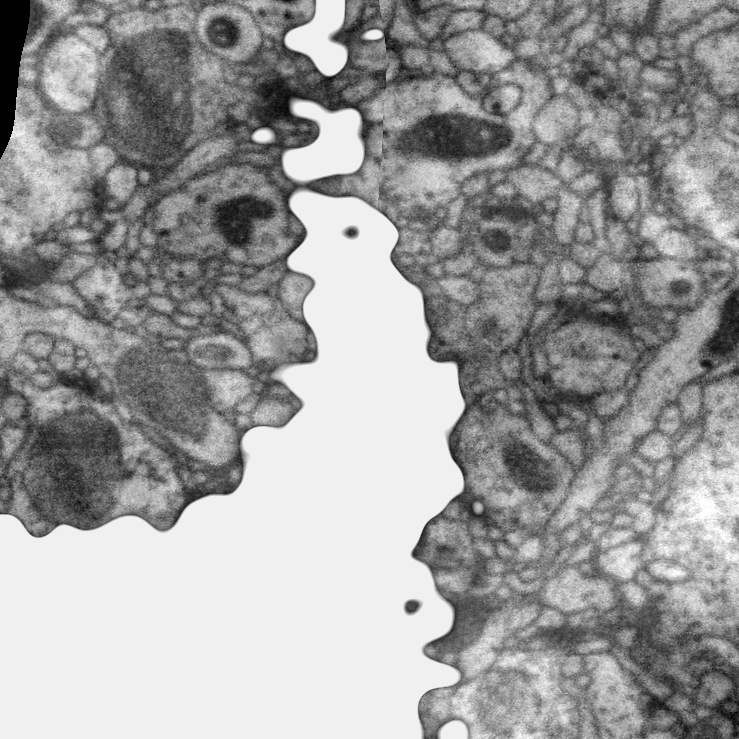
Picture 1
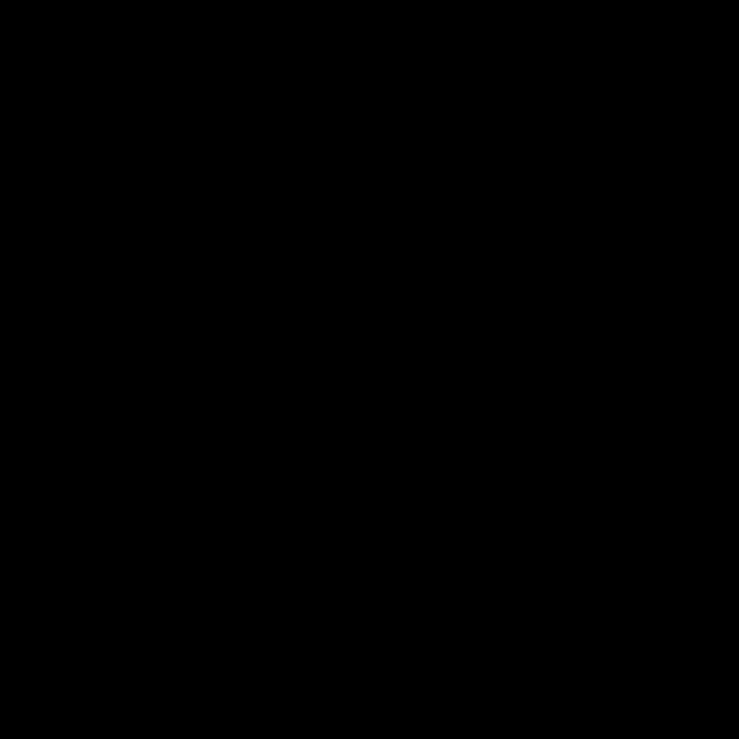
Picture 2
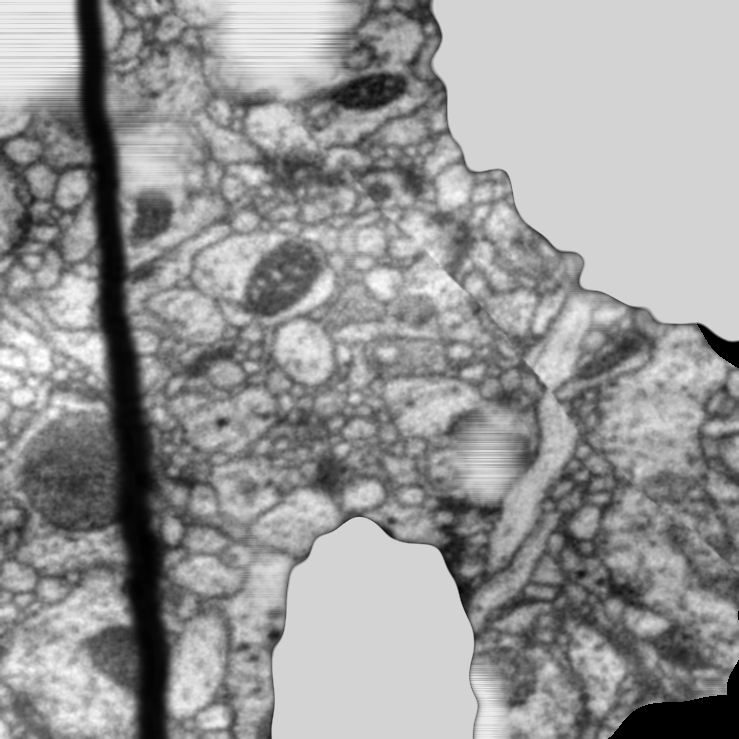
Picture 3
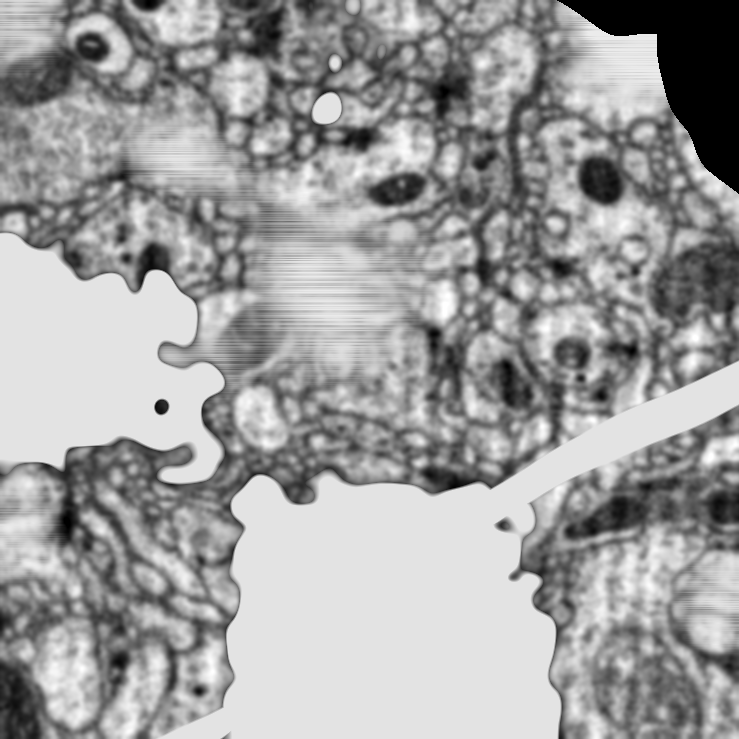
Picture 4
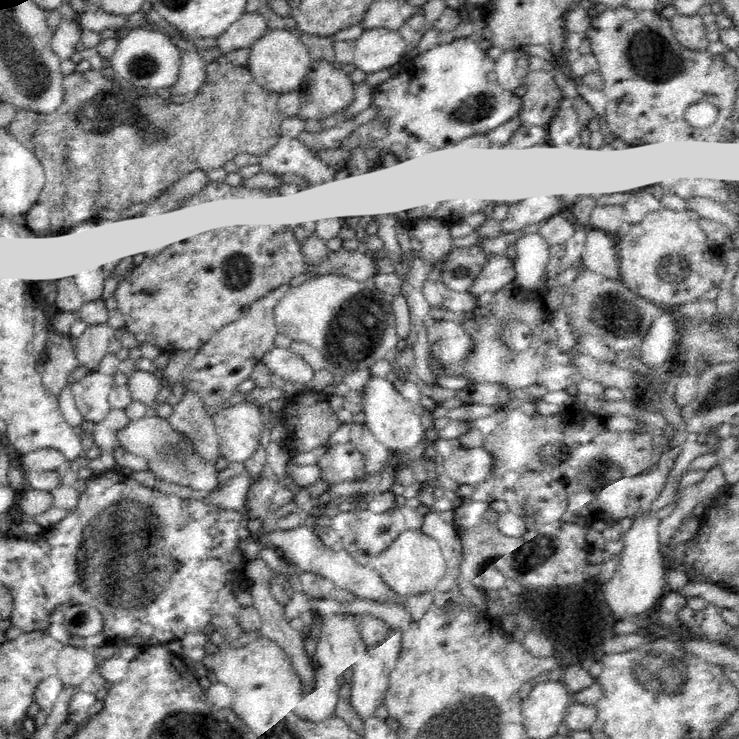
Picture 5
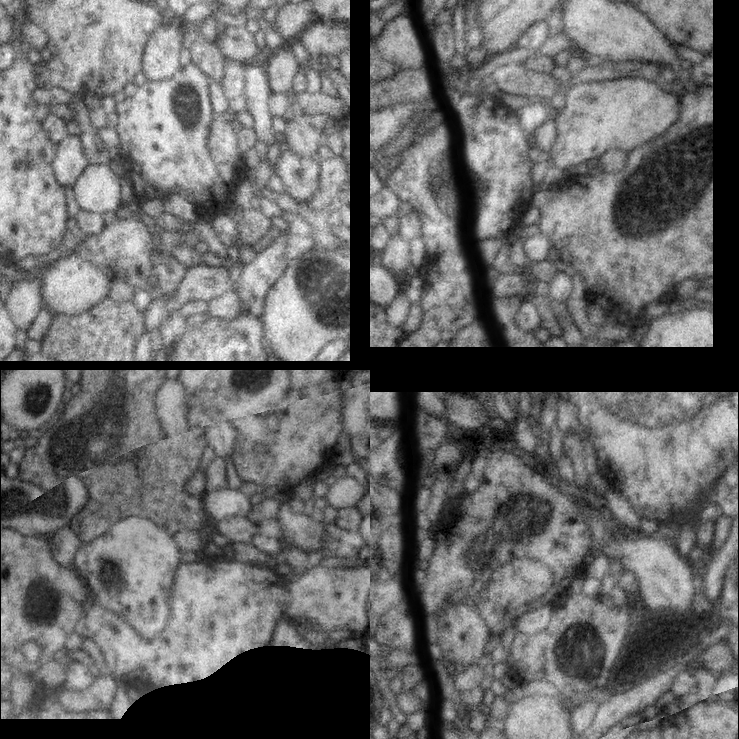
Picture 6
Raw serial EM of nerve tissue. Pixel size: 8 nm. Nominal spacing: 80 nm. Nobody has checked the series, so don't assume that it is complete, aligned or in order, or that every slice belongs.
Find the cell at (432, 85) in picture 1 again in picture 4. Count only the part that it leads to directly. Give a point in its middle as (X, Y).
(341, 190)

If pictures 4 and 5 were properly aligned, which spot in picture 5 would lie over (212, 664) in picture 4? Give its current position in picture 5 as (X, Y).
(429, 621)

